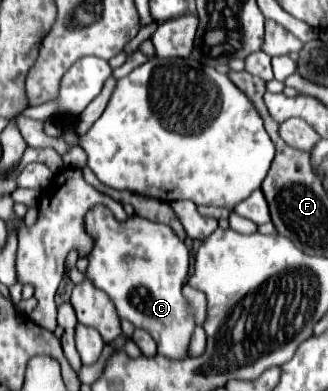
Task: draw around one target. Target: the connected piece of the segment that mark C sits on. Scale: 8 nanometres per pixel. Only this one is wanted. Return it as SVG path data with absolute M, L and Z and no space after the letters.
M94 205L86 213L84 227L94 239L86 279L112 297L120 319L132 321L138 329L154 337L160 355L170 359L188 357L186 349L194 321L188 317L188 305L182 297L182 285L186 283L190 265L190 253L184 241L180 241L170 227L138 215L118 221L104 205Z

